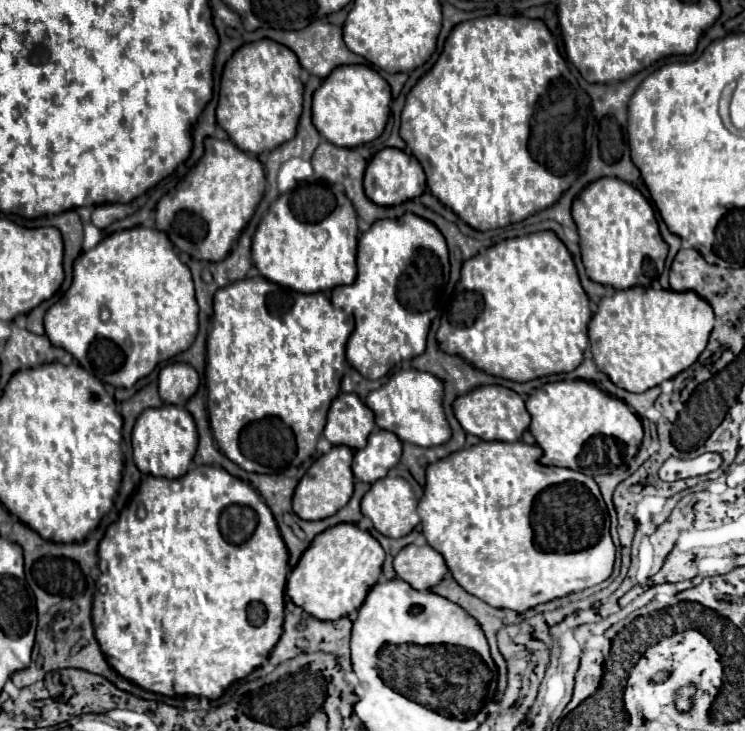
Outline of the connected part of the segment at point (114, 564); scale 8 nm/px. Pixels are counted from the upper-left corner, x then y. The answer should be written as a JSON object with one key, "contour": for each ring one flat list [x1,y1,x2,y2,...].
{"contour":[[194,466,184,476,168,480,146,476,130,504,120,512,120,518,108,526,100,548,98,548,98,566,100,578,96,582,94,606,92,606,92,622,94,634,98,638,100,650,106,662,126,680,138,684,144,690,164,694,164,696,198,696,198,698,218,698,234,680,248,676,254,668,258,668,276,646,282,636,282,620,284,620,284,586,288,576,288,550,276,526,276,520,262,500,262,496,244,480,228,474,220,466]]}

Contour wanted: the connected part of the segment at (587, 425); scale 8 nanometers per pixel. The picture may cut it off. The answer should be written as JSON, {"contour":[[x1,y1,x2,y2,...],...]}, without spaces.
{"contour":[[548,382,526,400,526,410,532,416,530,432,544,452,540,462,578,470,586,476,610,474,614,468,628,464,638,454,644,436,640,418,626,402,602,394,592,382]]}

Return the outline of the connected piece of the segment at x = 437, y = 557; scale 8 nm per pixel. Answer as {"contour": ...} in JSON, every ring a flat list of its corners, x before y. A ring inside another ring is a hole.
{"contour":[[408,544,402,548,394,558,394,570,398,578,416,590,430,590,448,574,442,554,428,544]]}

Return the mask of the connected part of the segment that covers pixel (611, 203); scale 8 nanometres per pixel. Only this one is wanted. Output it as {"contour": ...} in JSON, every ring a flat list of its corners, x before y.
{"contour":[[620,178,590,182,572,204,572,218,580,234,580,250,590,280,612,288,648,286,664,270,668,246,658,232,658,222,648,200]]}

